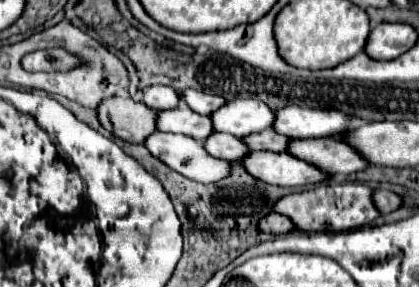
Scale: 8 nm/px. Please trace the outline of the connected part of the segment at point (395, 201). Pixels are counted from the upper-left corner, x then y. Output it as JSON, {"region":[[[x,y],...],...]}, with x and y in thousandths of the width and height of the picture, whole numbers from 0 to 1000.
{"region":[[[893,662],[893,711],[912,746],[931,746],[959,718],[959,683],[931,662]]]}

